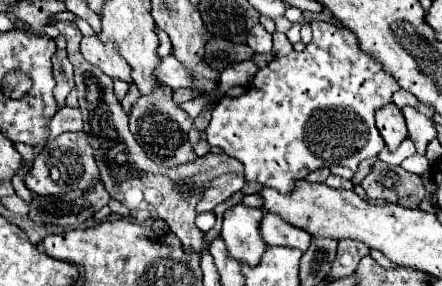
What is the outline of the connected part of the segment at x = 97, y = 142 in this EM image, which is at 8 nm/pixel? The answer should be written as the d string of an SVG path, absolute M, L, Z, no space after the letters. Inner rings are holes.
M55 21L53 23L57 31L67 41L67 55L75 69L75 85L79 91L79 109L83 111L85 127L83 131L89 135L89 143L93 147L97 165L101 169L101 181L109 195L123 203L127 209L147 209L147 211L159 211L159 219L163 219L169 229L177 235L181 245L185 249L193 249L197 253L203 253L207 249L205 233L197 229L195 225L195 205L201 199L203 191L209 187L209 183L227 171L239 171L243 173L241 163L237 163L233 157L219 153L219 155L205 155L195 159L193 163L187 163L183 167L165 169L157 163L153 163L147 153L143 153L143 147L135 141L135 137L129 131L127 113L123 111L121 103L117 101L113 93L113 81L107 77L101 69L95 69L79 51L81 33L79 29L69 21Z

